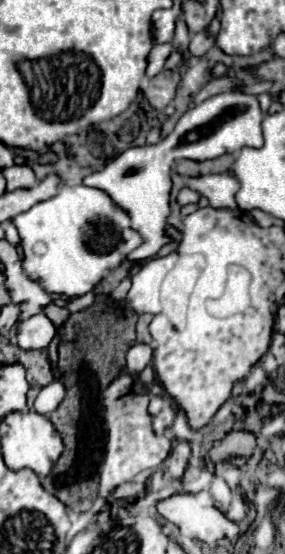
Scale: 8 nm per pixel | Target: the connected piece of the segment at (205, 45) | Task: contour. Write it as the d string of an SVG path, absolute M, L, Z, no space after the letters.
M199 32L193 36L188 45L188 51L192 56L203 56L215 43L217 35Z

